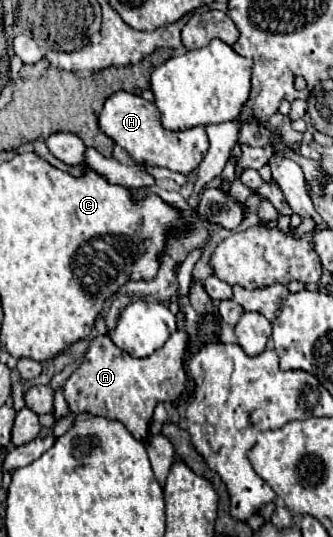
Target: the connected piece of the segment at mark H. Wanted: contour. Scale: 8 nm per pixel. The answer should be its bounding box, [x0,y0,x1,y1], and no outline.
[100,91,208,175]

